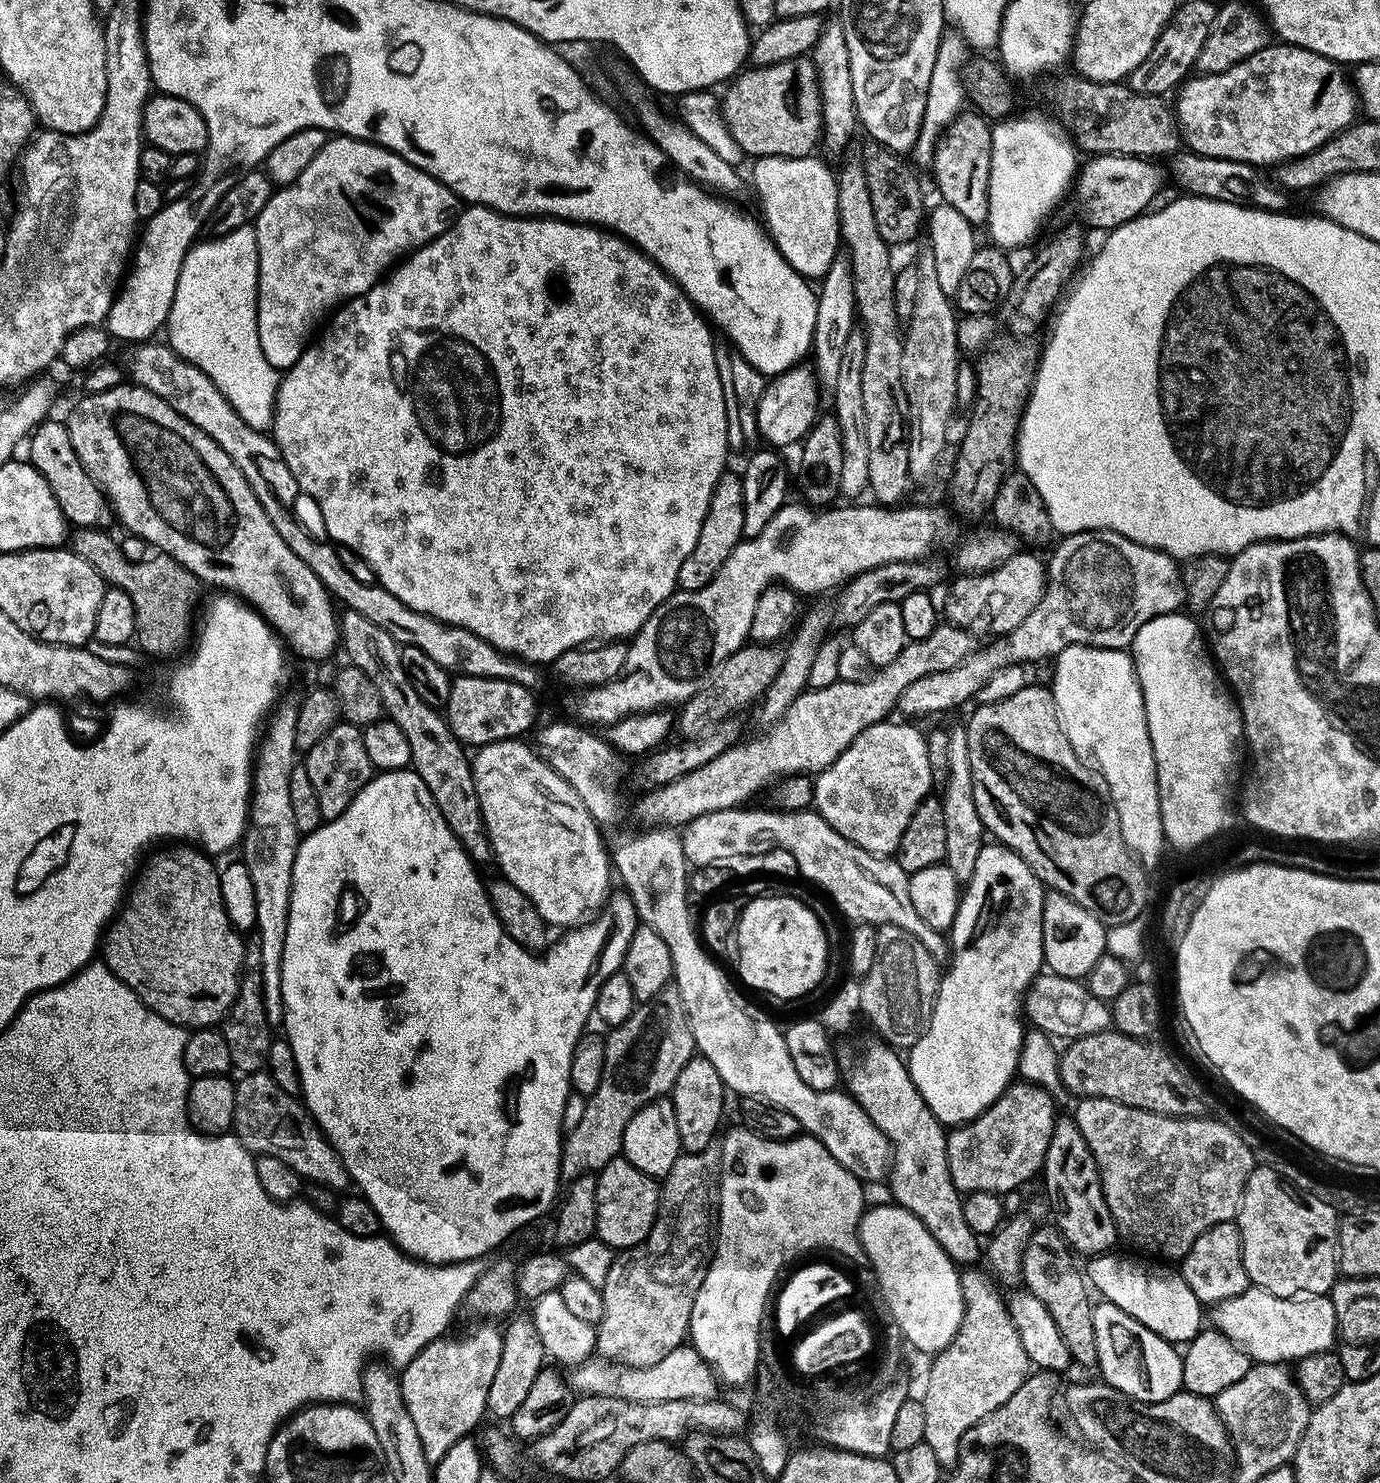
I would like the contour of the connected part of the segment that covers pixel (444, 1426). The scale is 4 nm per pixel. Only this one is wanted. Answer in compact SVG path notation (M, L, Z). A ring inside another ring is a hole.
M480 1322L484 1324L472 1324L461 1336L445 1334L426 1345L421 1352L403 1367L399 1375L402 1398L408 1396L406 1410L410 1418L414 1418L414 1426L418 1430L418 1438L424 1436L422 1443L424 1448L444 1448L444 1432L448 1436L456 1436L456 1432L471 1433L471 1428L486 1416L487 1394L490 1384L498 1370L499 1359L502 1358L505 1333L502 1334L495 1328L495 1323Z

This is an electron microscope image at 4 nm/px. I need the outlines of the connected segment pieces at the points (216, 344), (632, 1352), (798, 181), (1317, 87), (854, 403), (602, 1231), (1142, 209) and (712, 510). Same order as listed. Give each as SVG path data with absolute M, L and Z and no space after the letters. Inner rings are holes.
M252 226L235 228L232 232L225 232L212 239L216 240L208 240L205 244L197 243L185 254L173 294L172 308L166 321L166 340L183 360L190 361L210 378L210 382L214 382L226 402L234 406L237 414L251 428L268 430L272 426L278 372L270 366L270 362L266 362L266 354L262 354L262 346L258 342L256 279L260 276L260 271L256 253L256 230Z
M622 1251L613 1259L602 1289L604 1317L596 1329L595 1351L605 1360L626 1364L630 1368L653 1368L666 1358L666 1354L685 1343L692 1324L692 1302L684 1296L676 1296L676 1288L664 1288L664 1284L656 1284L656 1280L648 1280L648 1276L640 1280L640 1276L644 1276L644 1272L640 1272L640 1264L636 1264L636 1268L628 1268L628 1256ZM628 1276L632 1276L632 1300L628 1300Z
M815 155L802 158L766 156L755 161L751 183L764 207L763 223L777 250L799 276L823 278L841 251L836 176Z
M1272 42L1269 43L1268 47L1250 54L1250 58L1246 58L1242 62L1230 66L1230 70L1193 75L1179 85L1178 93L1180 92L1180 97L1177 98L1176 104L1174 100L1176 123L1179 127L1183 143L1186 145L1187 151L1196 152L1200 156L1226 158L1227 160L1237 160L1238 162L1246 162L1247 164L1257 166L1265 166L1264 164L1279 166L1285 160L1292 160L1302 154L1310 154L1318 146L1322 146L1330 138L1334 138L1339 132L1344 131L1344 129L1348 128L1357 119L1358 97L1356 90L1349 73L1347 76L1343 71L1347 72L1337 61L1326 58L1314 50L1306 50L1305 48L1299 48L1293 44L1285 44L1283 42Z
M854 330L847 336L843 346L841 369L838 370L837 385L832 389L834 396L833 413L838 422L842 438L842 478L840 490L843 497L856 497L867 489L869 480L870 446L867 441L867 417L863 409L862 371L866 362L866 342L863 331Z
M615 1158L609 1161L608 1164L599 1169L598 1175L596 1176L596 1235L595 1239L600 1240L604 1244L607 1244L609 1248L613 1250L623 1250L633 1247L634 1242L640 1242L648 1235L648 1232L654 1226L656 1218L660 1212L660 1191L661 1191L661 1181L656 1181L651 1171L645 1169L639 1169L632 1165L630 1161L625 1158Z
M1100 155L1089 159L1089 164L1079 169L1074 180L1074 193L1078 199L1084 203L1084 216L1096 228L1111 230L1125 224L1128 220L1135 220L1138 216L1143 216L1153 207L1152 199L1160 192L1164 180L1166 184L1166 172L1159 168L1159 163L1143 156L1114 156Z
M725 470L719 482L714 486L714 494L710 498L710 506L706 510L706 518L702 522L702 530L698 534L698 542L694 542L694 550L686 554L686 562L682 562L682 570L678 570L678 588L681 592L702 590L720 572L720 567L727 562L730 554L741 540L742 514L744 513L744 481L739 471Z

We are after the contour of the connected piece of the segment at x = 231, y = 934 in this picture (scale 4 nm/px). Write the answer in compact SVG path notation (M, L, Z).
M195 847L173 848L176 848L173 852L158 853L145 866L140 885L136 889L133 887L127 897L129 908L125 907L108 925L102 937L102 962L132 991L133 997L143 1002L149 1012L156 1013L161 1021L180 1024L182 1020L183 1027L188 1030L210 1028L221 1023L221 1013L219 1016L212 1008L188 1008L183 1020L180 1018L180 995L185 992L192 1000L209 996L212 1000L220 1000L221 1009L231 1008L240 992L245 971L244 940L224 909L217 865L212 865L208 861L211 859Z

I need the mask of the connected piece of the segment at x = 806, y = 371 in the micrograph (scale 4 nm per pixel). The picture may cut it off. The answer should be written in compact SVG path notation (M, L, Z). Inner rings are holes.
M797 366L779 373L767 381L765 393L758 404L757 430L759 439L776 450L784 450L787 444L803 441L812 425L818 419L816 403L820 400L822 389L811 367Z

